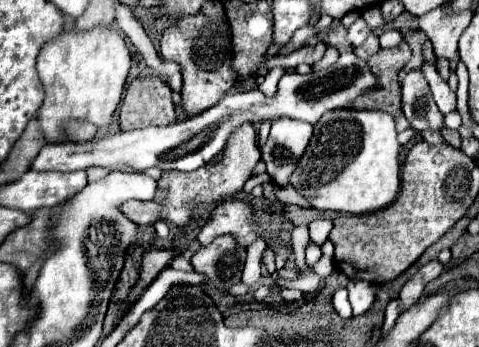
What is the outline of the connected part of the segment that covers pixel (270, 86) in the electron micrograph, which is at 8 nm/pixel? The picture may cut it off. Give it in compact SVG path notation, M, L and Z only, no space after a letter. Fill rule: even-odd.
M272 69L269 75L265 76L265 79L261 85L259 85L259 90L267 97L274 97L277 93L278 82L281 79L281 75L285 73L285 69Z

